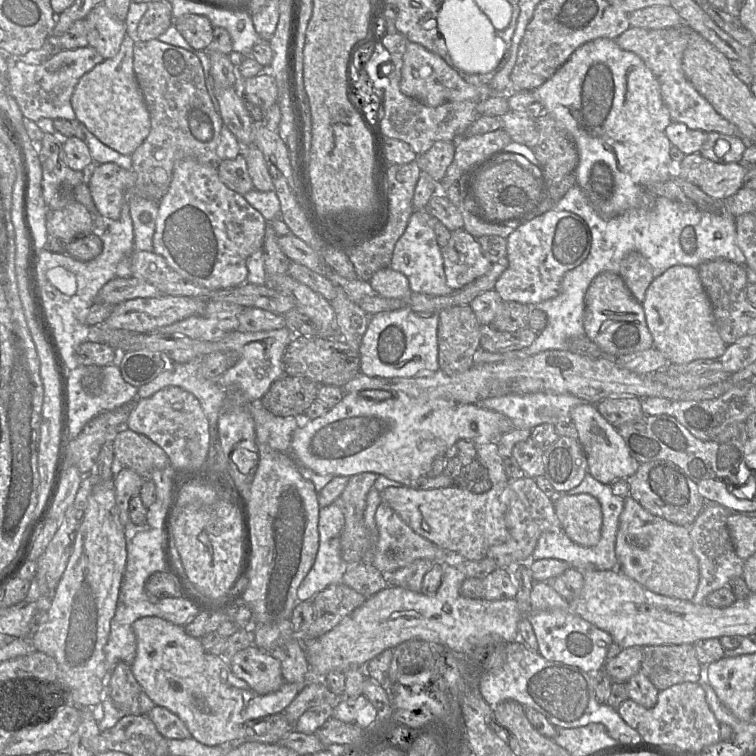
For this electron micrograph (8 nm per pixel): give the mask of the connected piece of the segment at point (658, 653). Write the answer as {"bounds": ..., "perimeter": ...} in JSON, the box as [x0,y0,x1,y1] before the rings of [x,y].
{"bounds":[642,645,700,690],"perimeter":[[[648,645],[643,647],[642,672],[659,690],[700,679],[700,664],[694,645]]]}

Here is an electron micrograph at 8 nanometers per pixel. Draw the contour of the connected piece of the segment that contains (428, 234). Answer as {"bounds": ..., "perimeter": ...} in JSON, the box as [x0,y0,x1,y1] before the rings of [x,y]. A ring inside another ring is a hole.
{"bounds":[389,210,453,296],"perimeter":[[[415,210],[412,213],[404,233],[396,242],[389,267],[407,277],[413,293],[444,296],[453,290],[446,284],[441,248],[433,229],[428,225],[430,218],[426,210]]]}

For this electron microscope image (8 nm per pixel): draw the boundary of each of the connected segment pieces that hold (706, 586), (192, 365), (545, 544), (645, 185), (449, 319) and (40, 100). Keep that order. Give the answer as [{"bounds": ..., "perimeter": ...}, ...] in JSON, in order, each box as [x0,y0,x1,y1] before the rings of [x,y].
[{"bounds":[689,501,744,604],"perimeter":[[[705,501],[705,507],[689,527],[700,574],[697,591],[691,600],[694,604],[706,603],[711,592],[726,586],[732,578],[743,576],[744,561],[737,556],[727,527],[730,514],[730,510],[724,506]]]},{"bounds":[138,358,229,444],"perimeter":[[[200,358],[185,364],[172,364],[154,380],[138,388],[139,399],[149,398],[159,390],[176,386],[191,393],[200,403],[208,421],[210,444],[217,433],[218,418],[229,399],[228,391],[218,386],[216,381],[206,380],[201,373]]]},{"bounds":[532,473,625,572],"perimeter":[[[589,473],[586,474],[582,482],[577,487],[568,490],[566,494],[590,494],[599,501],[603,515],[601,537],[599,542],[592,547],[581,546],[573,542],[561,526],[553,526],[548,531],[545,531],[540,535],[537,545],[532,553],[532,559],[539,560],[551,558],[565,561],[569,563],[572,568],[582,570],[582,572],[586,569],[617,570],[618,559],[615,551],[616,534],[618,531],[619,518],[624,509],[625,500],[614,495],[611,485],[603,484],[597,481]]]},{"bounds":[533,38,672,219],"perimeter":[[[597,38],[578,47],[569,59],[549,78],[542,86],[533,90],[534,96],[541,102],[546,113],[551,114],[562,126],[576,145],[579,162],[575,169],[577,184],[583,190],[589,205],[604,219],[618,216],[630,209],[649,208],[656,197],[652,194],[652,186],[671,178],[672,160],[670,147],[672,144],[666,136],[666,127],[672,122],[667,106],[665,105],[661,86],[657,77],[645,65],[642,59],[633,52],[621,49],[615,40]]]},{"bounds":[439,305,481,375],"perimeter":[[[469,305],[450,307],[439,313],[439,370],[448,375],[460,374],[474,365],[474,354],[480,348],[481,325]]]},{"bounds":[7,46,104,131],"perimeter":[[[90,46],[56,51],[42,64],[11,59],[7,71],[10,95],[27,119],[36,122],[41,118],[62,118],[71,121],[74,129],[82,131],[71,107],[71,96],[79,79],[103,61],[104,58]]]}]

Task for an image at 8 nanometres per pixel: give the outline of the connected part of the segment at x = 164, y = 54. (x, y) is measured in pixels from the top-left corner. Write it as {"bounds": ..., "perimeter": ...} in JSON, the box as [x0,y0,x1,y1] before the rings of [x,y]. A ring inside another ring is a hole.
{"bounds":[130,39,224,202],"perimeter":[[[152,39],[149,41],[138,41],[134,43],[134,47],[133,47],[133,69],[139,88],[141,89],[141,92],[143,94],[143,98],[146,107],[148,109],[150,122],[151,122],[150,132],[148,136],[146,137],[144,142],[130,156],[132,160],[132,170],[138,176],[137,184],[136,184],[136,195],[144,199],[149,199],[159,202],[160,199],[167,192],[167,189],[172,181],[172,173],[176,161],[181,159],[193,159],[200,164],[218,168],[218,165],[222,160],[220,160],[219,157],[217,156],[216,149],[219,143],[220,131],[224,124],[220,114],[214,109],[213,103],[211,101],[211,98],[206,88],[204,70],[202,64],[199,58],[194,53],[186,49],[183,49],[181,47],[161,42],[158,39]]]}

